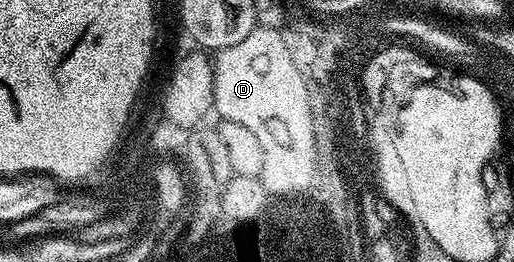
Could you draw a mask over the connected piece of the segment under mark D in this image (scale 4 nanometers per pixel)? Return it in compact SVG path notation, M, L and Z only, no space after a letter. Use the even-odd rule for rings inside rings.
M256 26L248 38L236 46L217 49L215 70L215 113L219 117L238 122L256 134L264 150L264 168L260 177L264 187L275 192L286 188L302 188L310 180L310 160L314 160L310 113L306 100L304 78L293 65L282 40L273 26ZM282 126L294 126L282 136Z

